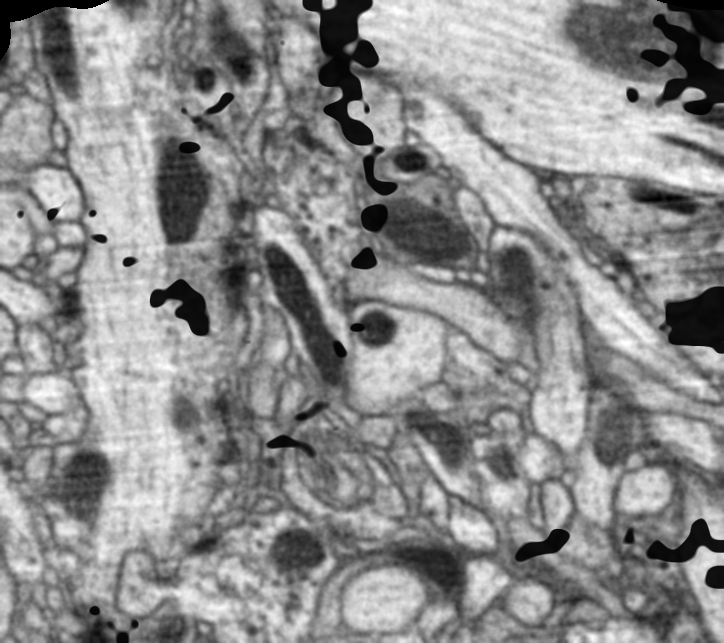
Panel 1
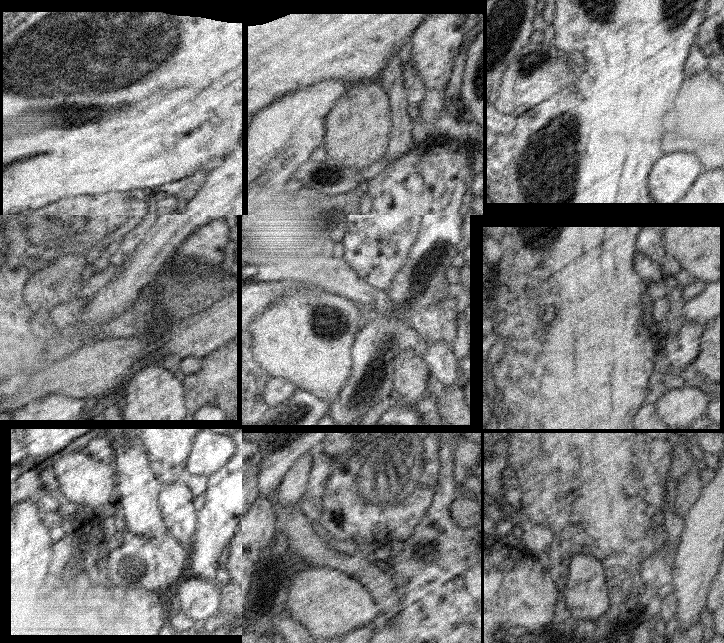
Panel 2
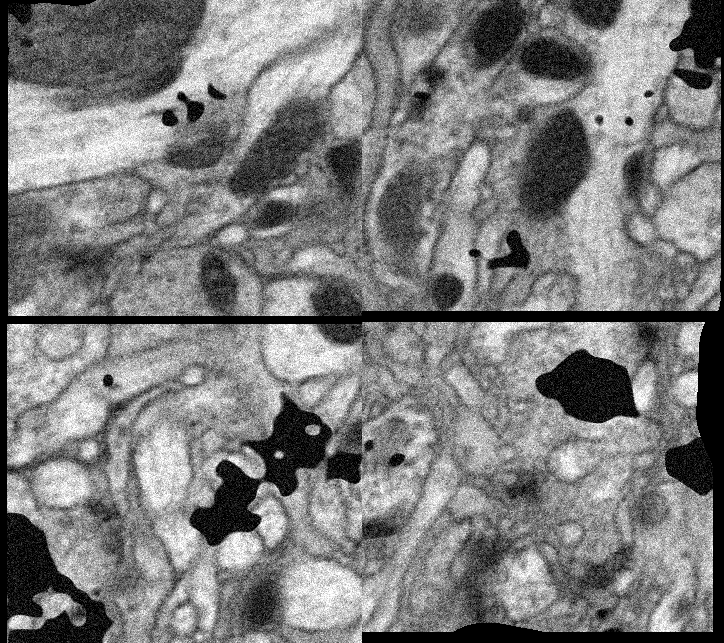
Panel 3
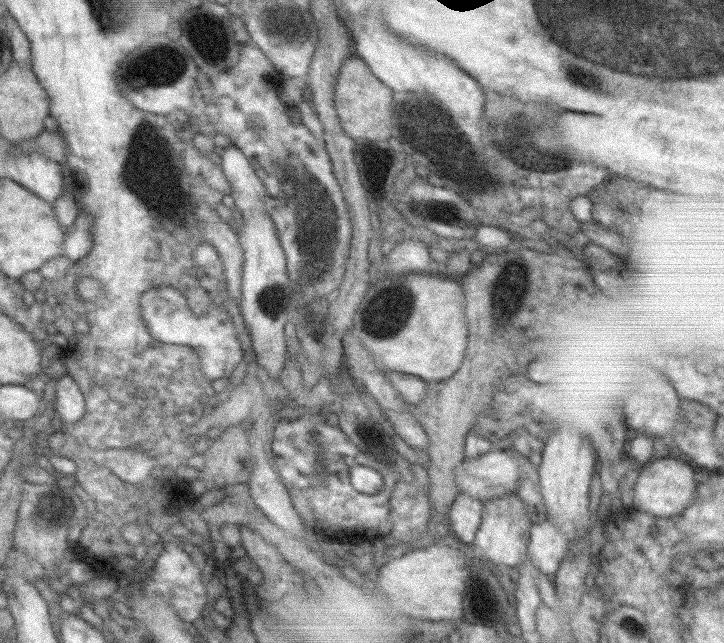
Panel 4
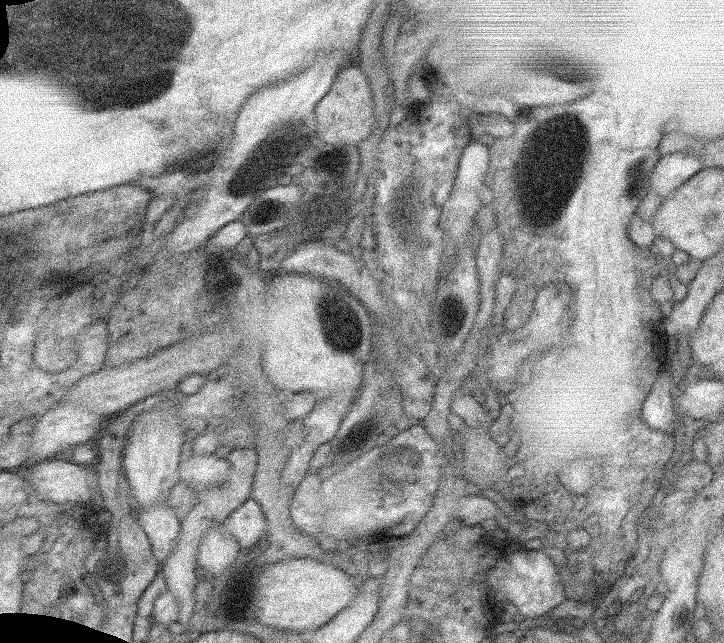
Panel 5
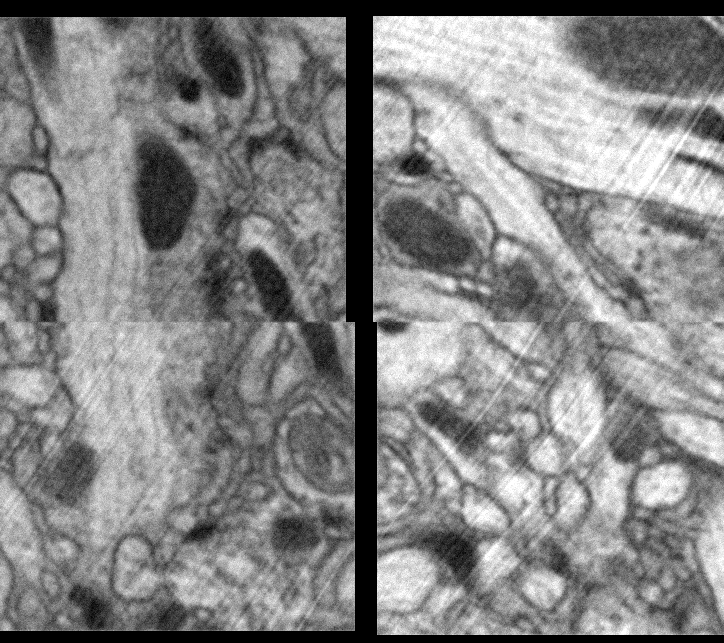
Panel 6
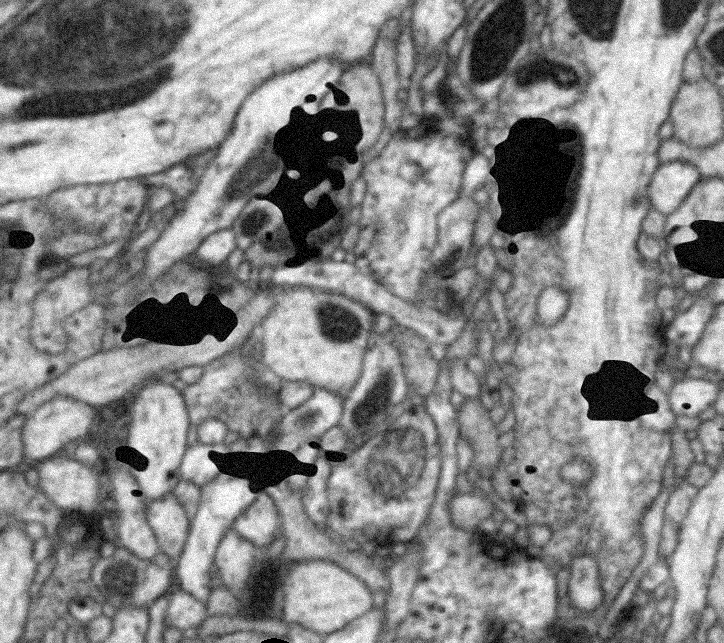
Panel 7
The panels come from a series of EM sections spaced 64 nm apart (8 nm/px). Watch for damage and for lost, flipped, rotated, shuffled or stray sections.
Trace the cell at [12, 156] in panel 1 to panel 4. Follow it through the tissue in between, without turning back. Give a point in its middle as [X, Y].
[21, 104]

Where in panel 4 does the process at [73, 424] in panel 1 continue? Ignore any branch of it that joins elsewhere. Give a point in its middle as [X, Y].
[69, 399]

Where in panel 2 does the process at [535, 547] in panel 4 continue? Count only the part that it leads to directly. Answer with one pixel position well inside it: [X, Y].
[179, 506]

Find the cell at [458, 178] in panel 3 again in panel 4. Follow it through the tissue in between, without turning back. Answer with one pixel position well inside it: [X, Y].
[246, 192]

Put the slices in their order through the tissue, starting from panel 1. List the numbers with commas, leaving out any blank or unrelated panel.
1, 6, 2, 7, 5, 3, 4

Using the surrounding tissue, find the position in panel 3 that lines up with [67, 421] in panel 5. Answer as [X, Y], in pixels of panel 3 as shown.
[72, 413]

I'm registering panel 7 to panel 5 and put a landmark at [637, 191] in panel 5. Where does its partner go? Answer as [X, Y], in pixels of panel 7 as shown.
[641, 200]

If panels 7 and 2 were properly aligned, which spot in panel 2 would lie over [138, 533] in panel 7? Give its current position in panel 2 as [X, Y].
[149, 524]

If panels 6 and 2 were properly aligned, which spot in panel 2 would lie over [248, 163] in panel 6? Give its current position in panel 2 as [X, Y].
[468, 168]

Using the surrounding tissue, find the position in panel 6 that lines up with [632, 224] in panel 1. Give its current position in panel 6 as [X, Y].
[642, 248]

